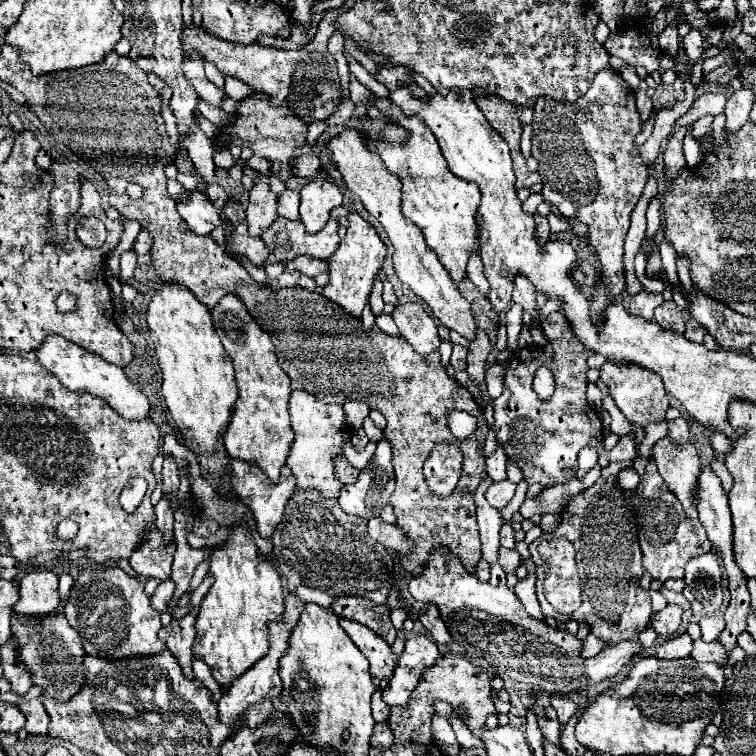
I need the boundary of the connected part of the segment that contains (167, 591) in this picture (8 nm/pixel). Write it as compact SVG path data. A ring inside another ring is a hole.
M173 580L161 582L157 586L157 590L155 590L155 594L151 596L151 606L157 608L159 612L165 612L169 608L169 604L171 604L173 594L175 594L175 582Z

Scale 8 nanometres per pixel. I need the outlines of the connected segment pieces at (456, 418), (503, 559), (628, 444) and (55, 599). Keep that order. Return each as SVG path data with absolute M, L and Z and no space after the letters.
M455 410L447 414L447 426L457 440L465 440L477 430L477 418L471 416L469 412Z
M499 548L499 564L507 574L513 574L521 564L521 554L517 550Z
M625 436L619 440L619 444L607 452L609 462L629 462L635 460L637 452L635 452L635 440L633 436Z
M35 570L21 578L21 598L15 604L17 614L47 616L59 608L59 576L53 570Z

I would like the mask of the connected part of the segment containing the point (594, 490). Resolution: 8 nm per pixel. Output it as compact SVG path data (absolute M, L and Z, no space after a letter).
M611 476L609 480L601 478L591 488L573 496L561 512L557 530L544 532L529 546L533 558L535 546L551 538L571 540L577 552L577 568L583 584L583 604L573 614L573 618L577 622L589 624L591 632L607 644L637 640L639 632L643 632L651 624L651 598L639 586L643 566L635 516L631 512L631 506L627 504L625 494L615 488L615 476Z

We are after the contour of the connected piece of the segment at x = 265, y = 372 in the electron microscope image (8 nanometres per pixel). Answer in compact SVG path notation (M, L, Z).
M227 294L221 302L211 310L215 330L225 346L225 352L231 356L235 366L235 378L239 386L239 398L235 402L235 410L231 422L225 430L223 442L231 458L253 460L261 466L261 470L273 480L279 480L279 470L285 464L289 444L293 440L293 432L289 426L289 376L277 362L275 346L271 336L251 318L247 308L243 306L237 294Z

